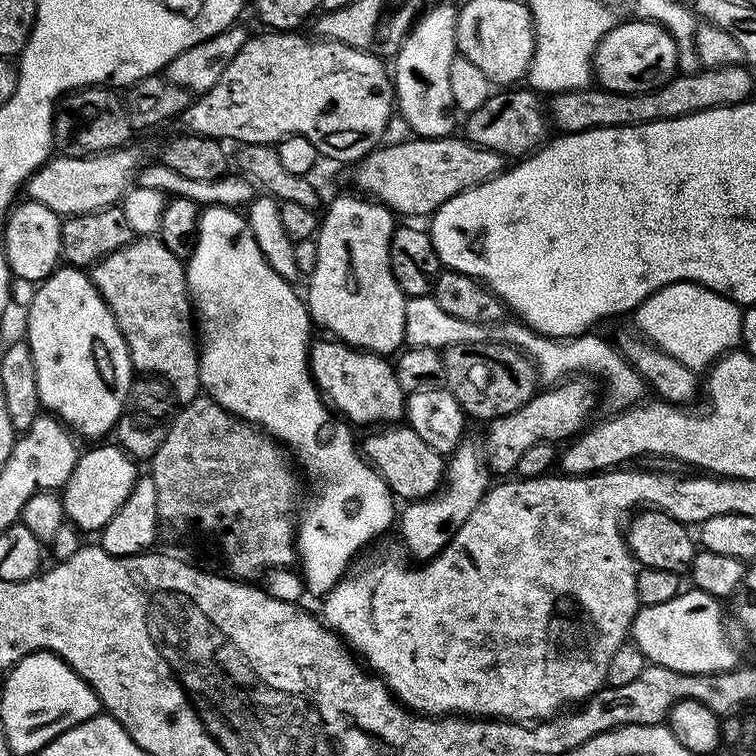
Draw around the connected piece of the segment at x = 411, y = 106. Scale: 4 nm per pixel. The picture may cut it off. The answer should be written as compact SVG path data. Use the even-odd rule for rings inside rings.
M440 4L437 8L429 7L413 24L406 39L400 43L396 50L394 63L394 104L398 109L398 116L408 123L409 133L417 137L426 136L451 136L457 131L457 113L454 111L456 103L454 94L450 90L450 62L458 55L456 51L456 13L455 7Z

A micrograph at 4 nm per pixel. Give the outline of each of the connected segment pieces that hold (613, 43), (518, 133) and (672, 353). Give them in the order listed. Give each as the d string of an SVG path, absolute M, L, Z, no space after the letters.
M631 19L611 28L596 43L596 53L592 55L595 79L599 87L610 92L651 92L653 88L661 88L668 83L678 72L677 37L652 20Z
M520 87L515 90L493 91L492 96L486 98L482 106L478 106L478 110L467 113L465 120L468 121L465 124L463 121L462 132L470 143L482 146L486 150L494 150L498 155L511 158L513 161L523 160L525 156L532 155L541 144L545 143L549 135L548 128L550 129L545 105L531 87Z
M681 282L668 284L665 288L659 288L654 294L647 296L636 307L634 319L640 329L639 335L652 344L658 345L670 358L678 358L686 367L693 370L707 369L716 363L721 356L733 351L741 343L740 331L742 330L742 308L736 301L713 292L702 284Z

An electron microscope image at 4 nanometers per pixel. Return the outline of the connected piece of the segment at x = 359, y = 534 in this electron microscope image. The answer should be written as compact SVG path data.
M208 206L201 211L198 238L194 254L186 261L186 271L194 320L198 325L201 389L227 412L241 416L267 432L273 440L279 440L299 465L320 476L320 490L298 514L296 554L305 589L317 598L323 597L349 571L352 555L379 532L386 531L391 524L393 527L392 491L380 473L364 459L357 441L356 444L352 441L353 429L347 423L332 421L333 413L312 379L307 303L301 293L299 296L289 281L274 274L266 258L262 258L262 250L258 250L258 242L254 242L247 219L237 209Z

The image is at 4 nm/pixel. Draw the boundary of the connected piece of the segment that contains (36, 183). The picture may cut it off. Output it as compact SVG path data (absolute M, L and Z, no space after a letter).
M132 147L116 148L112 152L94 156L57 155L28 179L27 199L36 200L42 206L50 206L50 210L54 210L61 218L113 207L133 187L136 173L142 164L139 150Z

